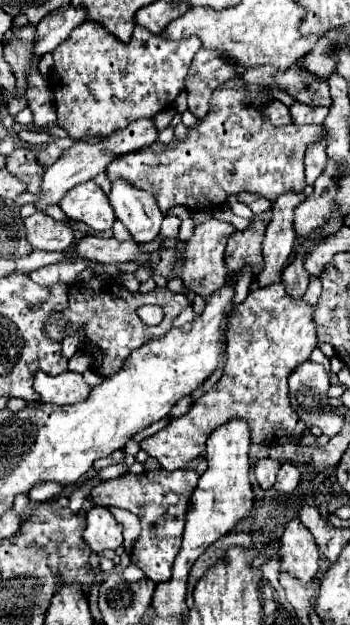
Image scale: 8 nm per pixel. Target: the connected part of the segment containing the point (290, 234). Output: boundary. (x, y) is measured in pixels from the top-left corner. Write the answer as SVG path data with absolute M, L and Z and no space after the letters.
M286 193L274 201L272 211L274 217L266 227L266 235L262 241L262 257L264 269L258 273L260 287L268 287L272 283L280 283L280 275L290 261L296 243L294 231L294 209L304 201L304 195Z

